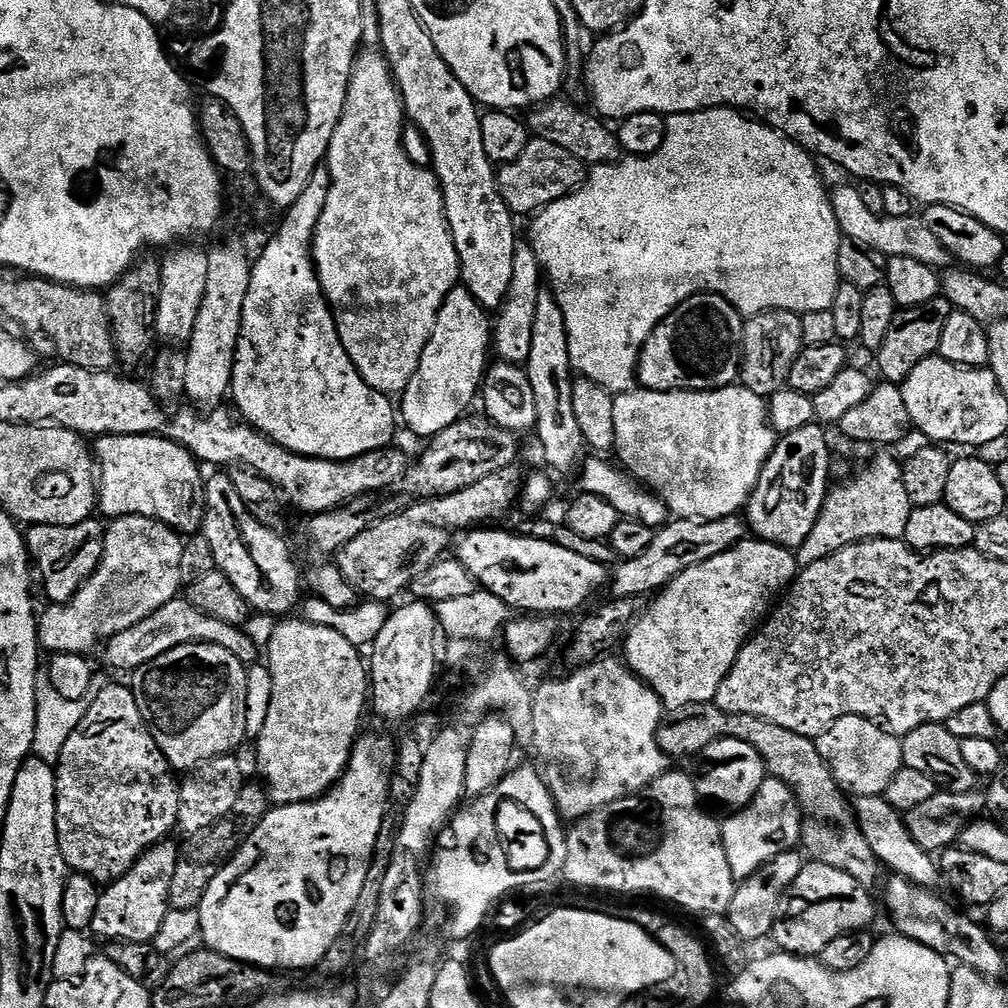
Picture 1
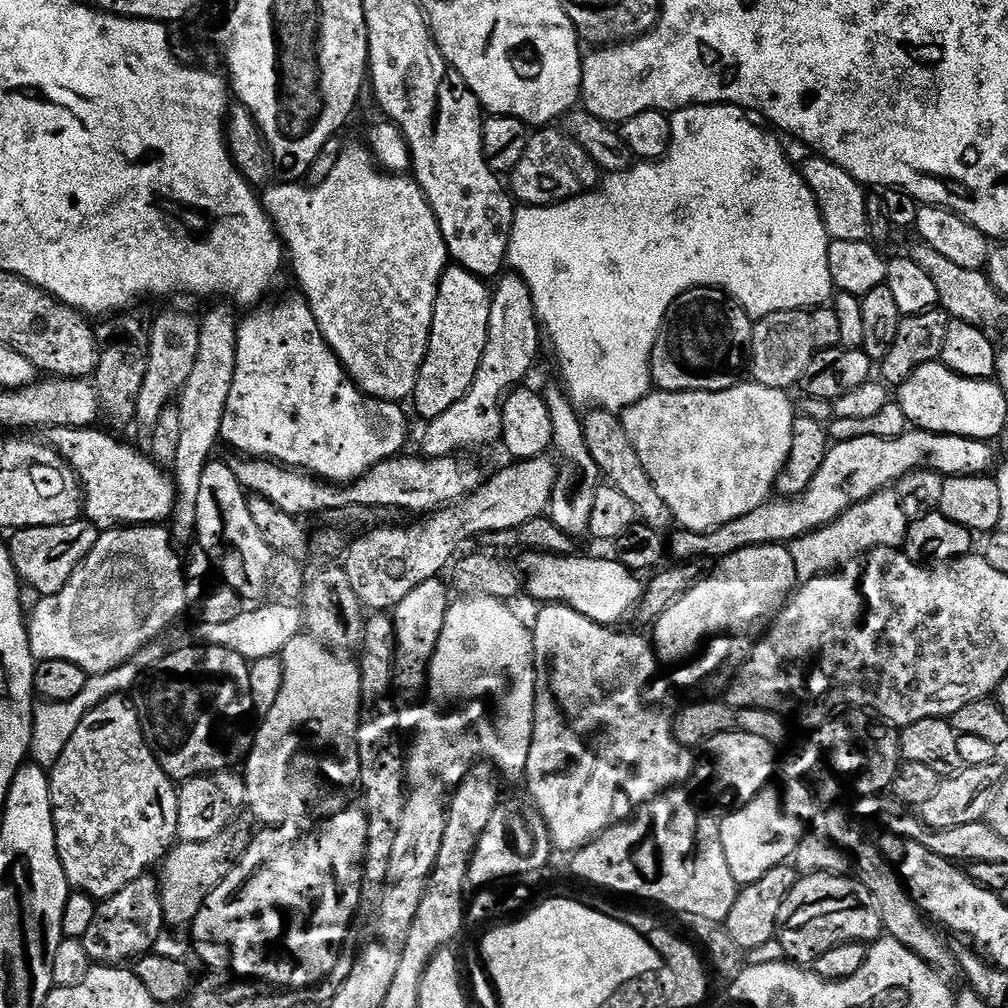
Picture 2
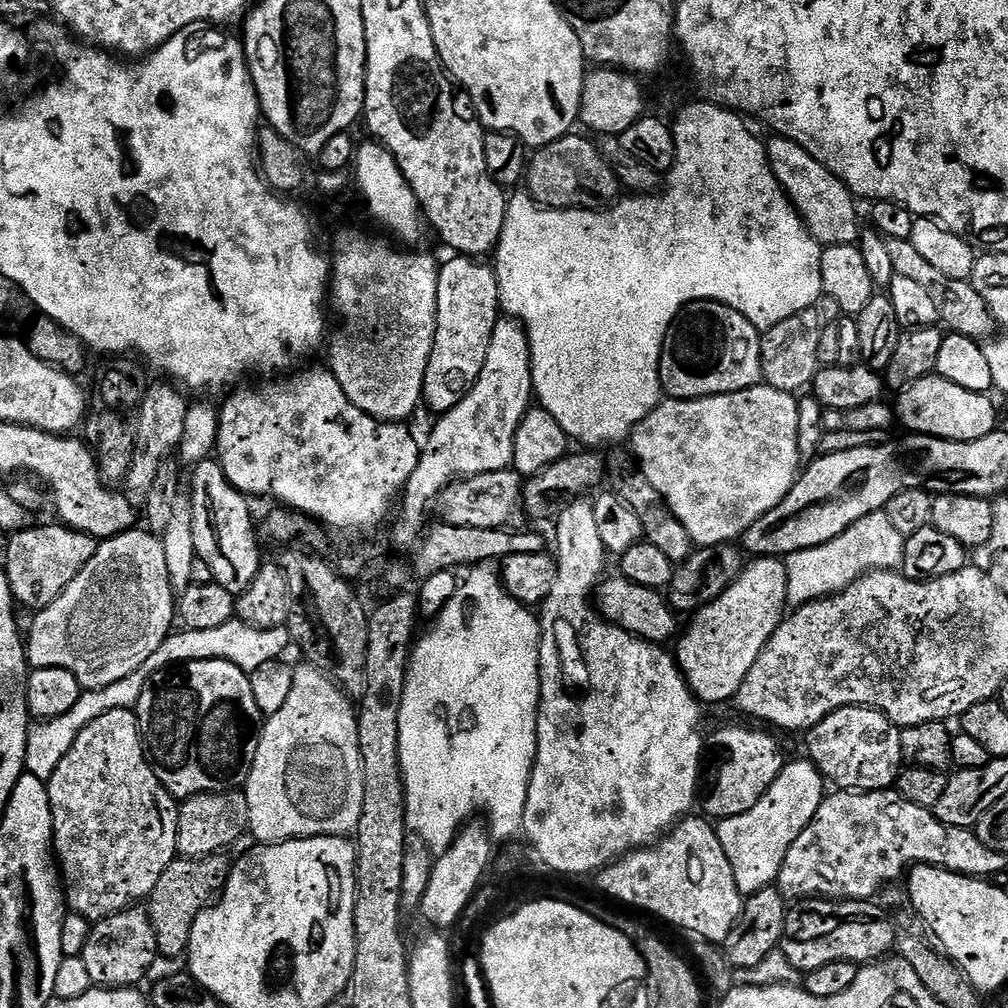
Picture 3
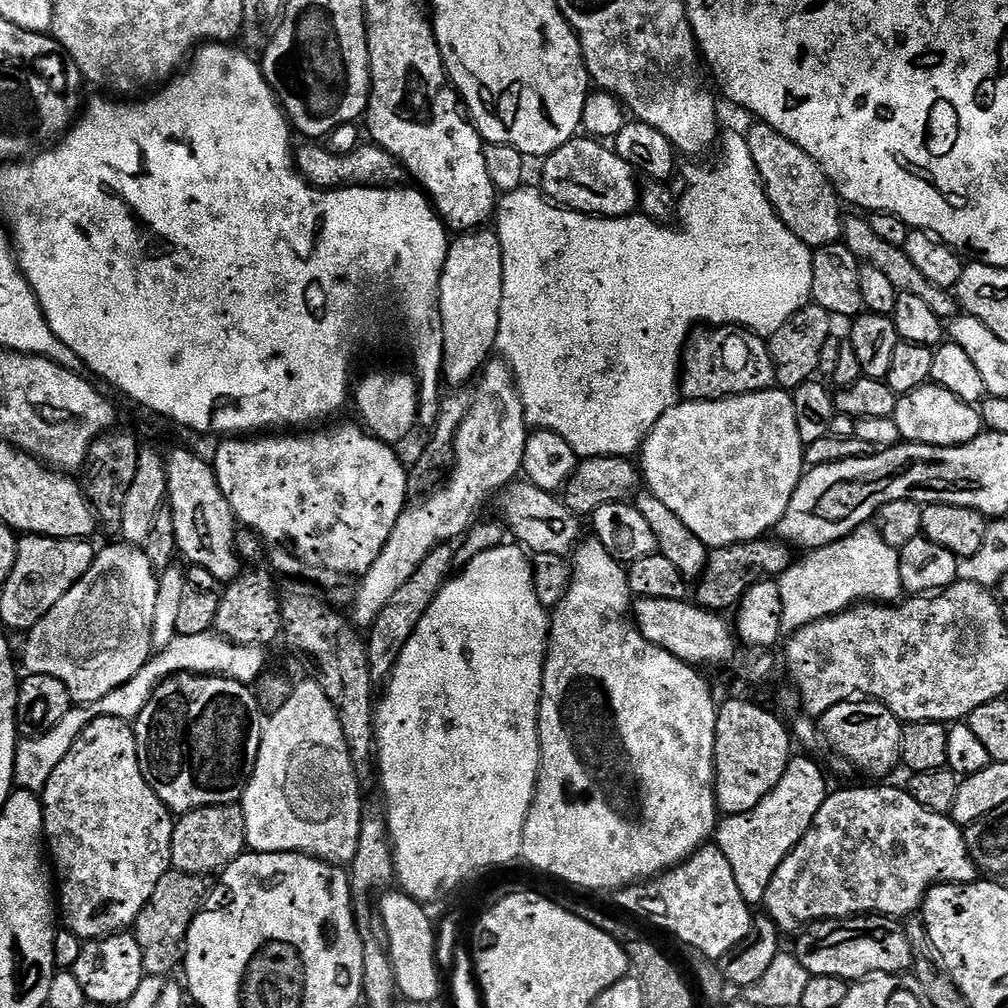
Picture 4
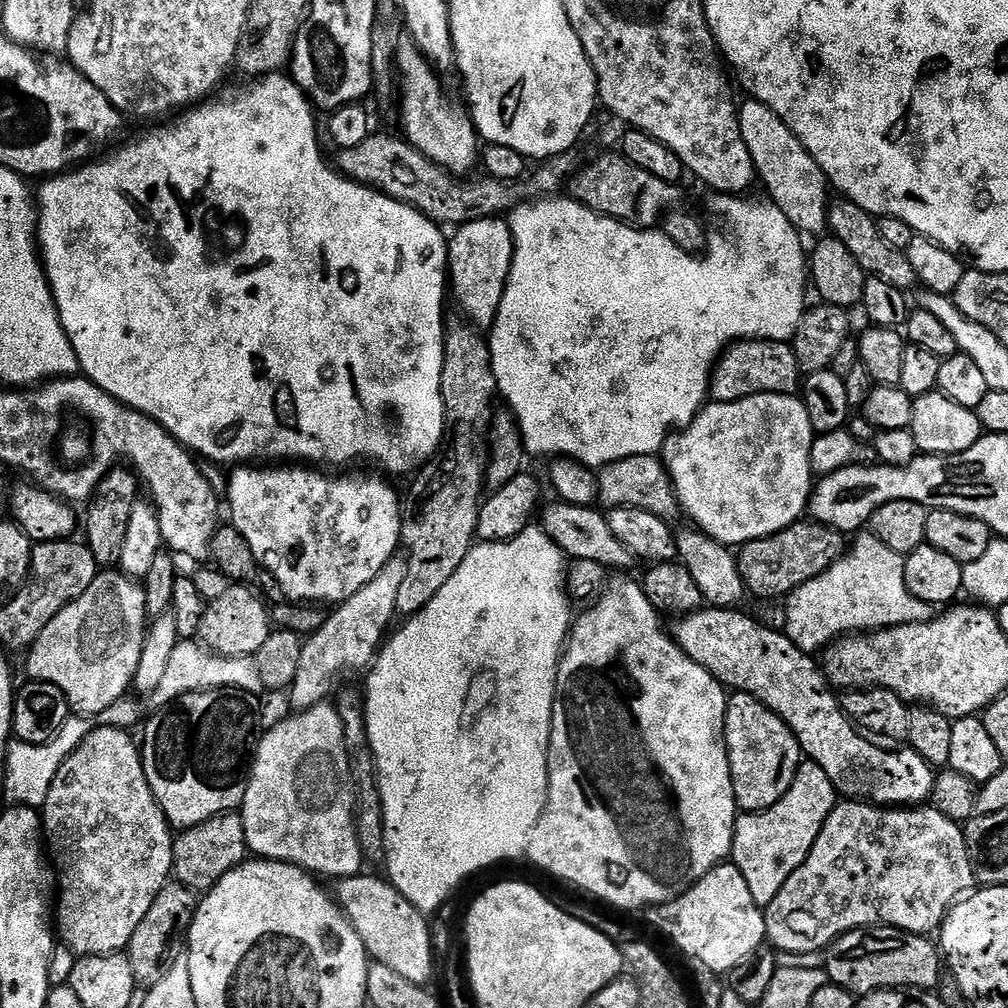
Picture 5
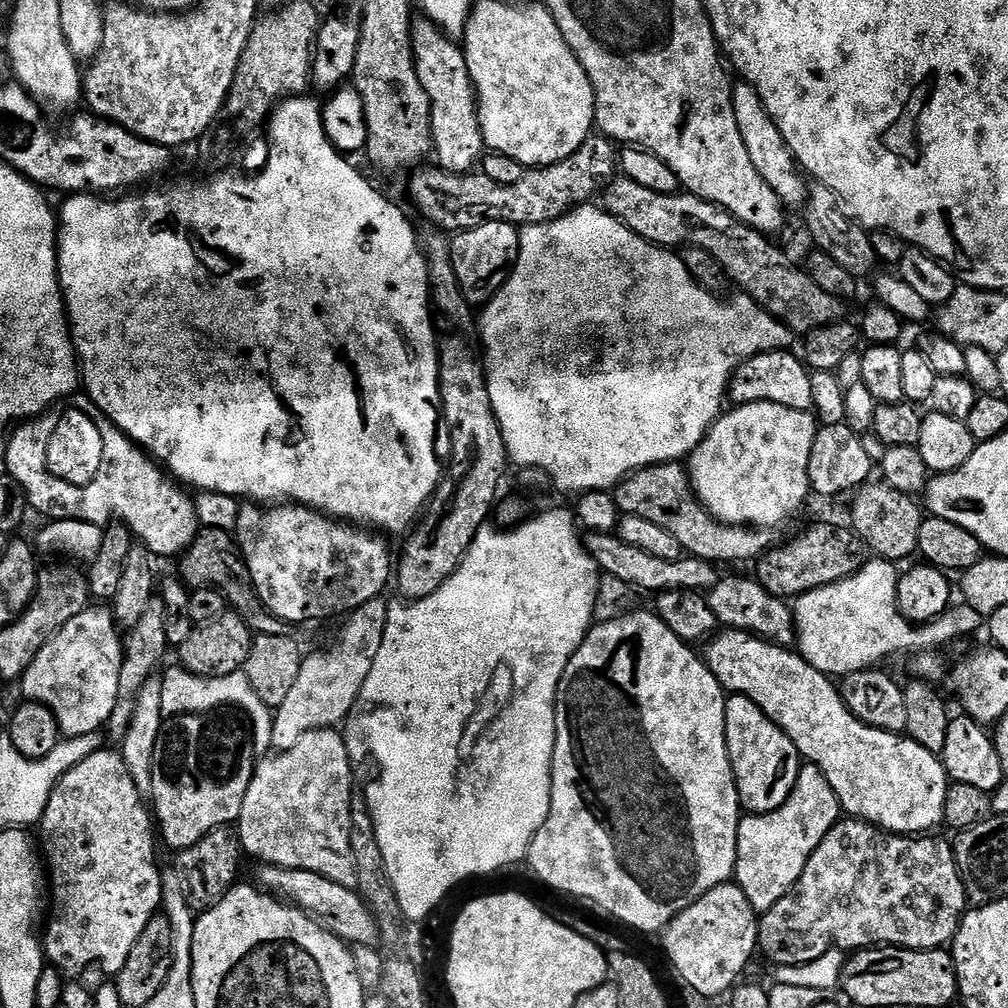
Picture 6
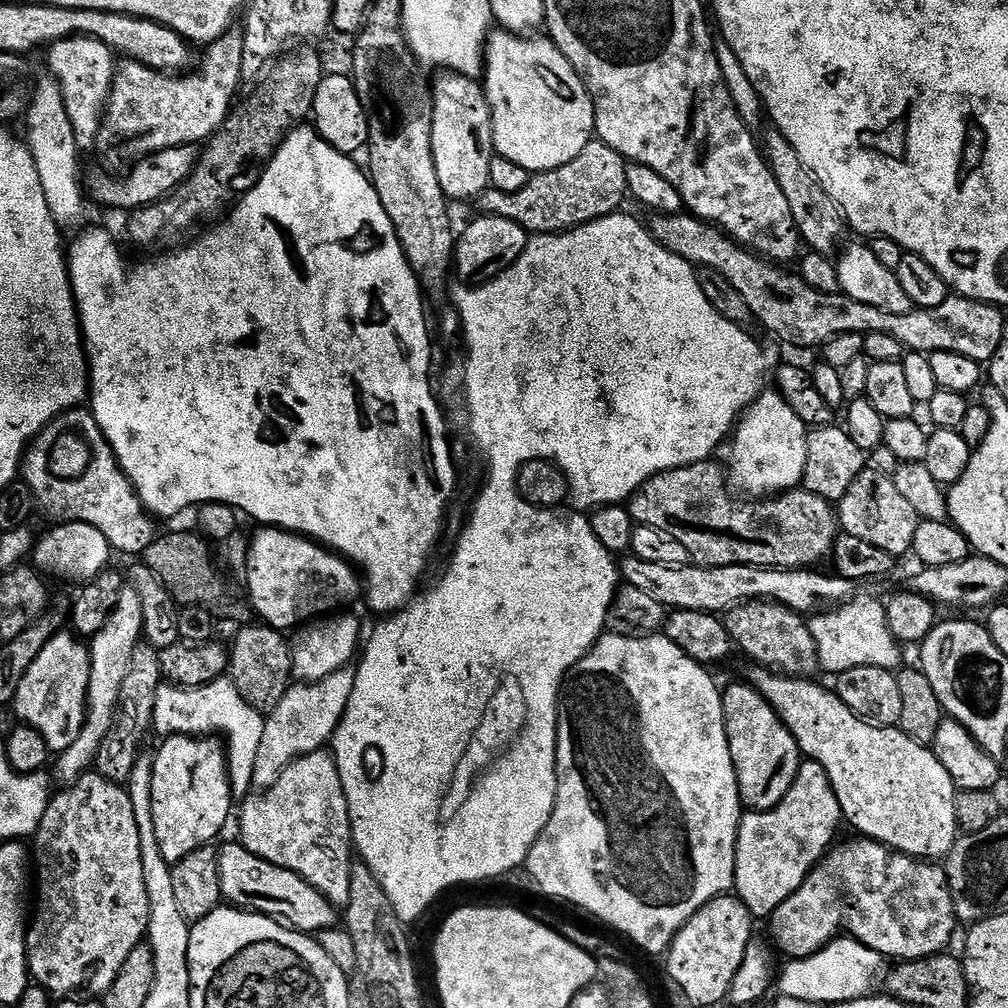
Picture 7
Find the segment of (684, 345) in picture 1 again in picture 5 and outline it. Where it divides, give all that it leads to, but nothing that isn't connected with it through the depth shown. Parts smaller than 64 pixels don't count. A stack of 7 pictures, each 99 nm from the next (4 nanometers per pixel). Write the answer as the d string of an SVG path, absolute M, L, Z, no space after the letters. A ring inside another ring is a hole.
M766 340L733 342L720 353L720 359L716 361L710 373L710 396L716 402L741 400L763 392L792 394L797 388L796 355L784 342L772 343Z

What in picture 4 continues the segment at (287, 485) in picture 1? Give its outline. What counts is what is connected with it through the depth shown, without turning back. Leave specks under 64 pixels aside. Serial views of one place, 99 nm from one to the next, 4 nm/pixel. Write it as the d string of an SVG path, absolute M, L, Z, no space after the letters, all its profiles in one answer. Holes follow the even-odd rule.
M513 482L499 493L499 500L501 516L499 519L502 521L503 527L511 535L513 532L517 536L515 539L529 553L541 552L542 554L558 554L567 557L581 539L581 517L569 510L559 495L527 482Z

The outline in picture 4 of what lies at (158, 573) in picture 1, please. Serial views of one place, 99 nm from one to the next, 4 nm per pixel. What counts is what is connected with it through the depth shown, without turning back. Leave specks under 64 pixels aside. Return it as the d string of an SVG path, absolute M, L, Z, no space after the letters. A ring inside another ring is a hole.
M127 542L119 543L112 544L109 548L101 547L90 570L86 570L86 574L82 574L82 578L74 582L74 586L62 594L62 599L26 633L28 641L24 644L23 671L33 676L58 678L58 682L66 686L73 705L76 706L98 702L106 698L106 694L130 682L130 678L142 670L154 652L151 626L154 624L154 606L157 605L160 578L143 547Z

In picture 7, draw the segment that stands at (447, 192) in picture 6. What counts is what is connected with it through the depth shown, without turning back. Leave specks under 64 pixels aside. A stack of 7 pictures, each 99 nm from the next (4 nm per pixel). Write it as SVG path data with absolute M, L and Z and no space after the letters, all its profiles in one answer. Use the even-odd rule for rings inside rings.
M593 138L566 166L558 166L549 172L537 172L529 175L526 186L514 194L500 192L489 187L478 197L479 211L486 216L510 218L510 222L518 222L524 231L538 236L554 236L569 232L583 224L600 220L614 212L621 211L620 203L628 196L626 186L626 170L628 164L613 148Z

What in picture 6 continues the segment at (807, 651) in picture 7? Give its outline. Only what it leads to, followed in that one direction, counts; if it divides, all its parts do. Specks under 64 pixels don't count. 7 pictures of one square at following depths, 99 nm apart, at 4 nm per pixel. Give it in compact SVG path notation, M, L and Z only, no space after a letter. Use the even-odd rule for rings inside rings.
M728 576L717 579L711 588L707 589L708 605L714 610L717 625L725 629L737 628L740 632L748 632L751 636L761 636L772 644L782 648L792 648L796 643L796 619L787 599L770 594L760 585L759 580L746 580L738 576Z

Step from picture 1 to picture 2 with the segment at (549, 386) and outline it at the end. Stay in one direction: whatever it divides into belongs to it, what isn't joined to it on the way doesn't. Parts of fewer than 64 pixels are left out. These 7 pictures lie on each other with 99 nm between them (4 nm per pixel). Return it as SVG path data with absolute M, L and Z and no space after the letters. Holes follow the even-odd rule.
M563 387L543 389L542 395L550 410L552 448L558 457L556 485L552 491L552 501L548 503L547 515L551 517L554 526L558 526L559 530L564 531L566 535L573 538L587 537L590 526L590 509L594 506L594 494L602 486L598 462L590 458L590 446L586 446L581 413L568 399L568 393Z

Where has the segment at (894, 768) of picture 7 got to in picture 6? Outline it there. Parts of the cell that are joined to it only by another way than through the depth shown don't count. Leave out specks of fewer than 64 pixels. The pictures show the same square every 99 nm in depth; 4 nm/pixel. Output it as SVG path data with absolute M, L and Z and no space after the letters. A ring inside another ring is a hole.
M737 628L720 630L707 641L708 649L702 652L702 659L709 670L718 678L725 693L745 696L754 702L794 742L801 757L807 763L818 766L830 782L830 790L838 798L841 809L849 817L864 820L885 832L895 832L897 836L919 836L931 833L944 824L946 794L950 787L944 761L937 753L918 746L907 735L886 732L864 724L844 704L839 687L829 677L823 676L810 662L800 657L799 651L782 648L763 640L761 636L751 636Z

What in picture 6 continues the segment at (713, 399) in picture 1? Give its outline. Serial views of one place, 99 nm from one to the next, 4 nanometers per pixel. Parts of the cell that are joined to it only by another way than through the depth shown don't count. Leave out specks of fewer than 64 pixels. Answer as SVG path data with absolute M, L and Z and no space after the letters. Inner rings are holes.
M766 402L729 407L719 420L712 423L712 429L686 460L688 477L692 479L692 488L700 505L722 524L775 529L775 524L790 519L810 496L810 450L814 450L817 431L818 421L812 412L790 410Z

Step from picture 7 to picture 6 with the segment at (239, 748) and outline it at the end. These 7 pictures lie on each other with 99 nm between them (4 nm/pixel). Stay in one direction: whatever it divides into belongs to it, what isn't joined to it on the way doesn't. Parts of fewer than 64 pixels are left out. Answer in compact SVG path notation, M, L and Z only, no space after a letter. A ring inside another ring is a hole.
M173 666L166 674L161 675L162 684L162 714L171 718L190 713L209 712L223 708L222 706L238 706L244 710L252 720L252 742L260 748L268 748L272 742L273 711L263 704L256 696L243 671L226 675L222 678L212 678L194 675L184 668Z

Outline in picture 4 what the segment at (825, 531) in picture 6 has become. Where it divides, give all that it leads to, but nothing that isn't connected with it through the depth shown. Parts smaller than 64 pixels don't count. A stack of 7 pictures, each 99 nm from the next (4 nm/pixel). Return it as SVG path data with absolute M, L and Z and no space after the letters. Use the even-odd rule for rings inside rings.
M779 538L747 540L741 544L711 549L704 572L698 577L694 588L695 603L710 612L727 613L727 608L732 610L739 605L740 599L750 590L750 586L760 580L779 578L792 565L793 559L793 549Z

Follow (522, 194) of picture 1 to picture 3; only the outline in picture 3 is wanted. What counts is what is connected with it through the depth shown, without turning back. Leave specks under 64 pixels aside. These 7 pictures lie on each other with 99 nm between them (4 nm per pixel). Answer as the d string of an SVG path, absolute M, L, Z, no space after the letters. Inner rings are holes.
M576 135L563 136L531 153L526 169L526 191L537 204L546 208L600 210L611 205L621 195L622 185L616 169L587 140L587 135Z

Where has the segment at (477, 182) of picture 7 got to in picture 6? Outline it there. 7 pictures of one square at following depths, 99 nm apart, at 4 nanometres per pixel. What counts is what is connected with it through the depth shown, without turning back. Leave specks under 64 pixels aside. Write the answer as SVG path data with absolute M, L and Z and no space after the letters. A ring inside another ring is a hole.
M427 18L417 19L412 27L412 56L415 73L432 107L432 146L435 163L445 172L467 174L485 155L480 111L476 109L476 87L469 76L463 49Z

